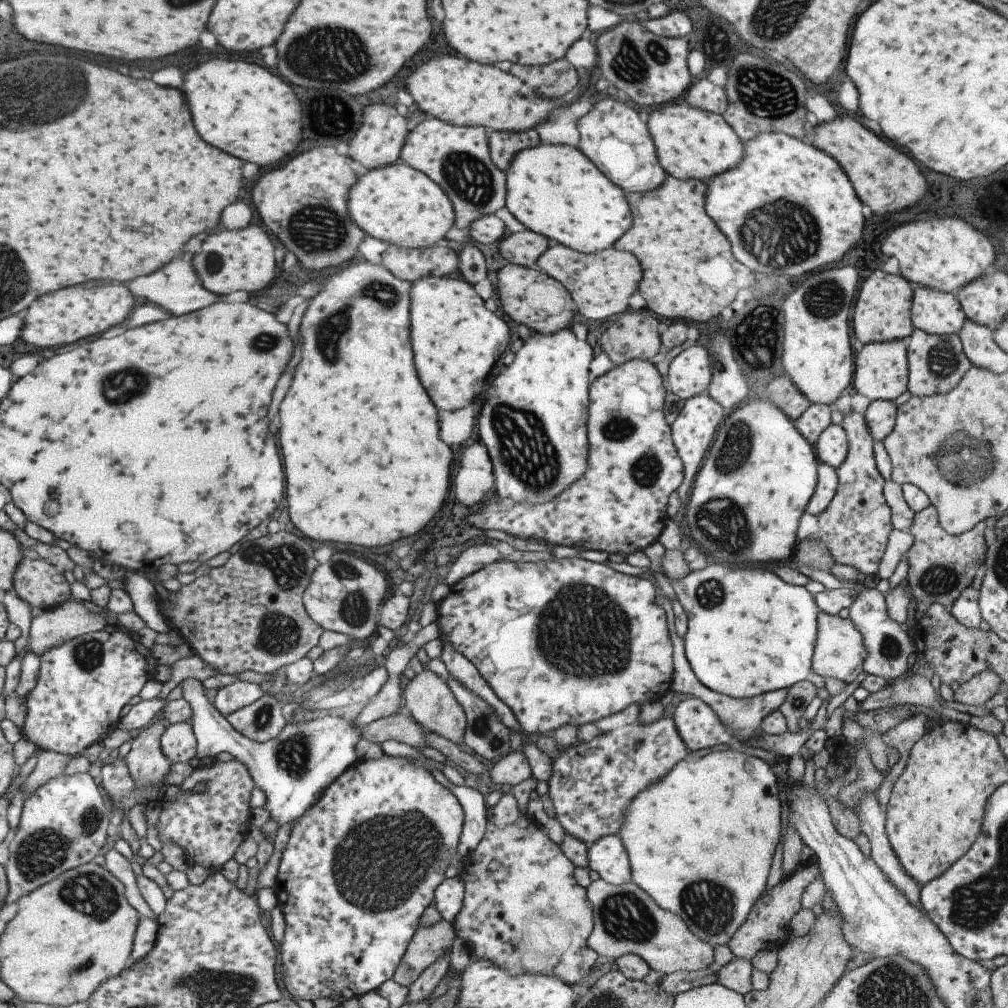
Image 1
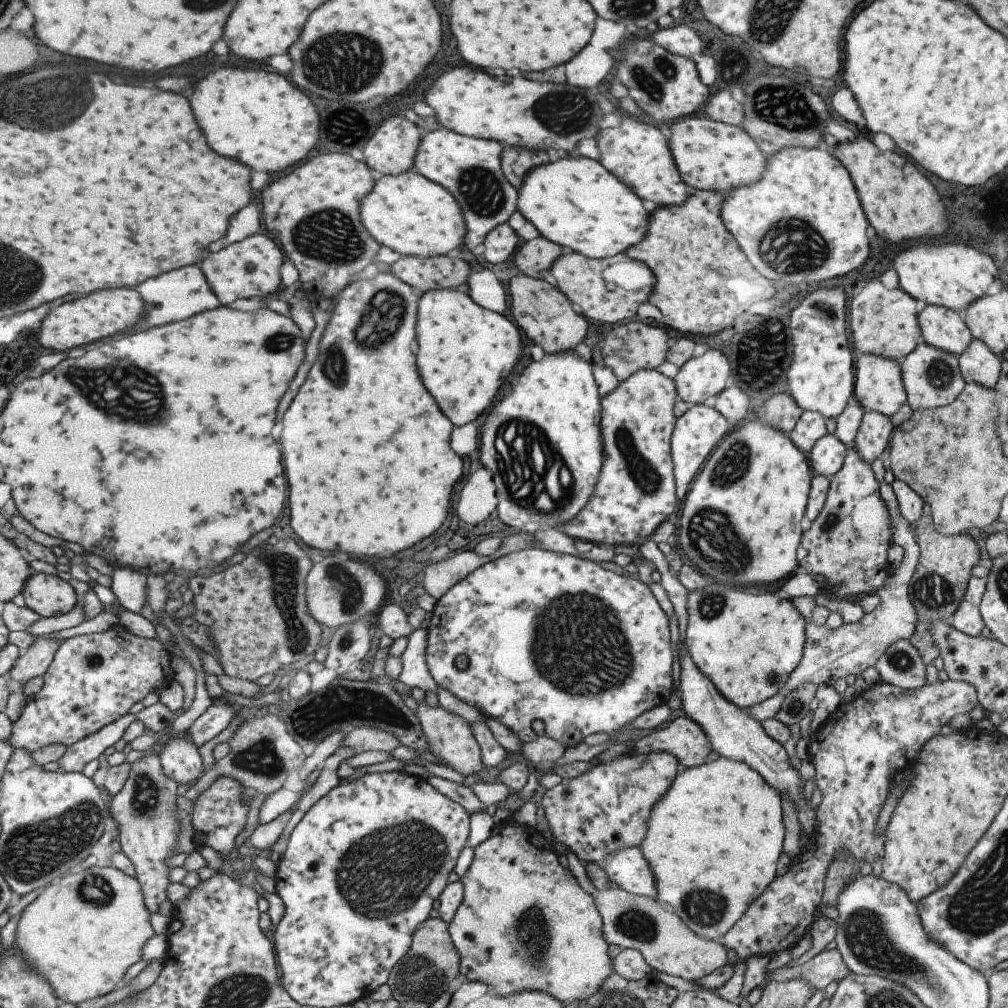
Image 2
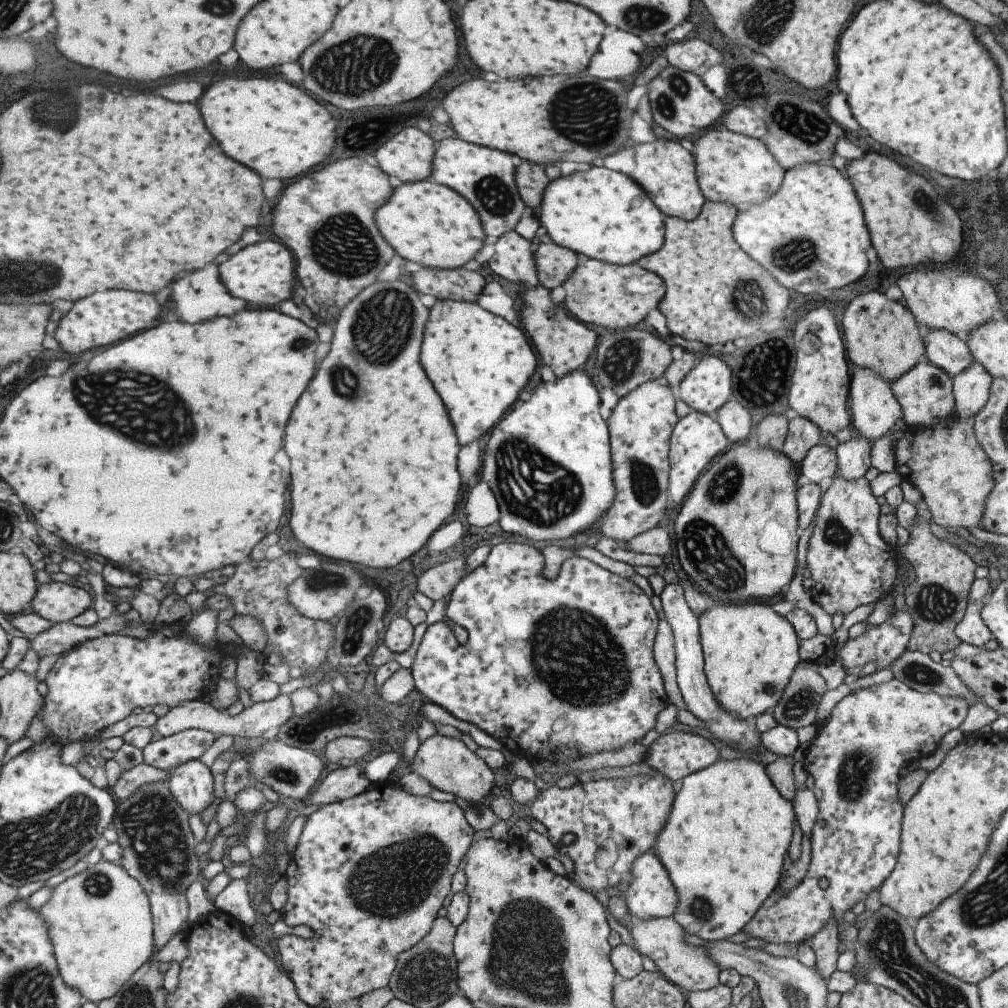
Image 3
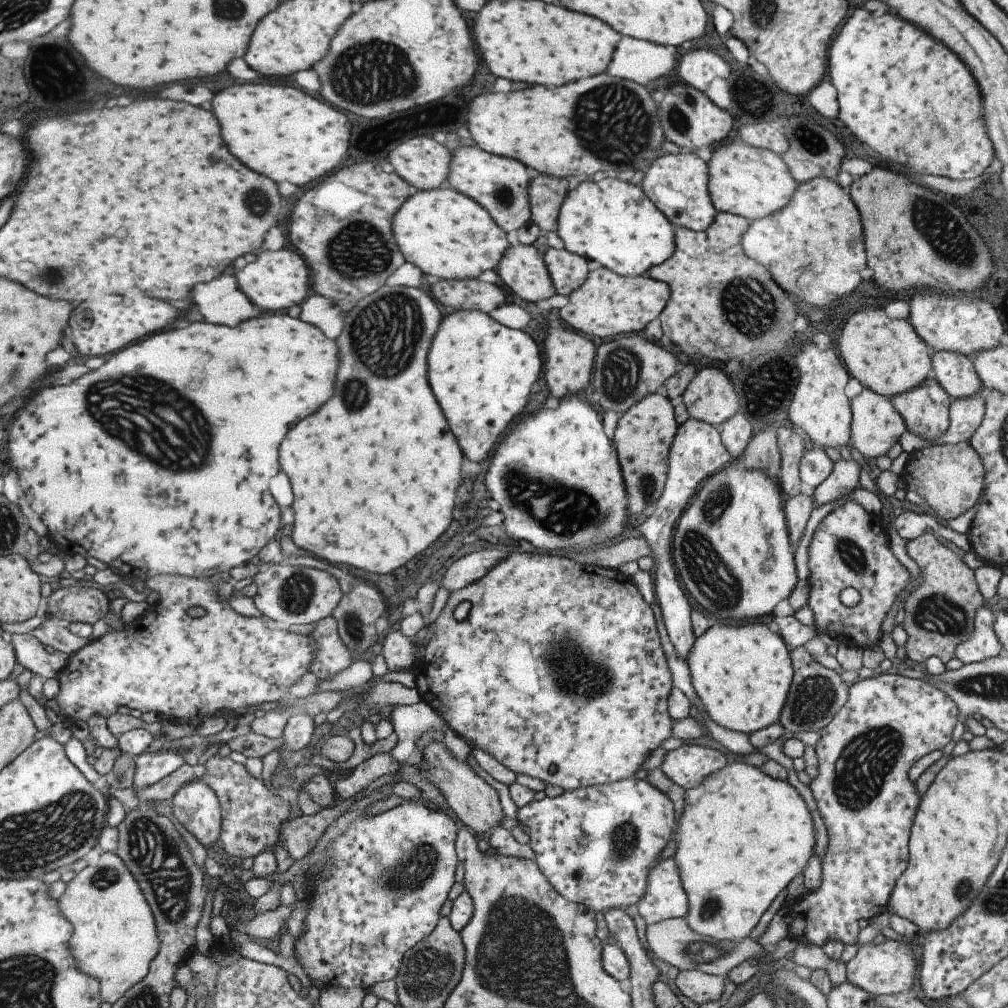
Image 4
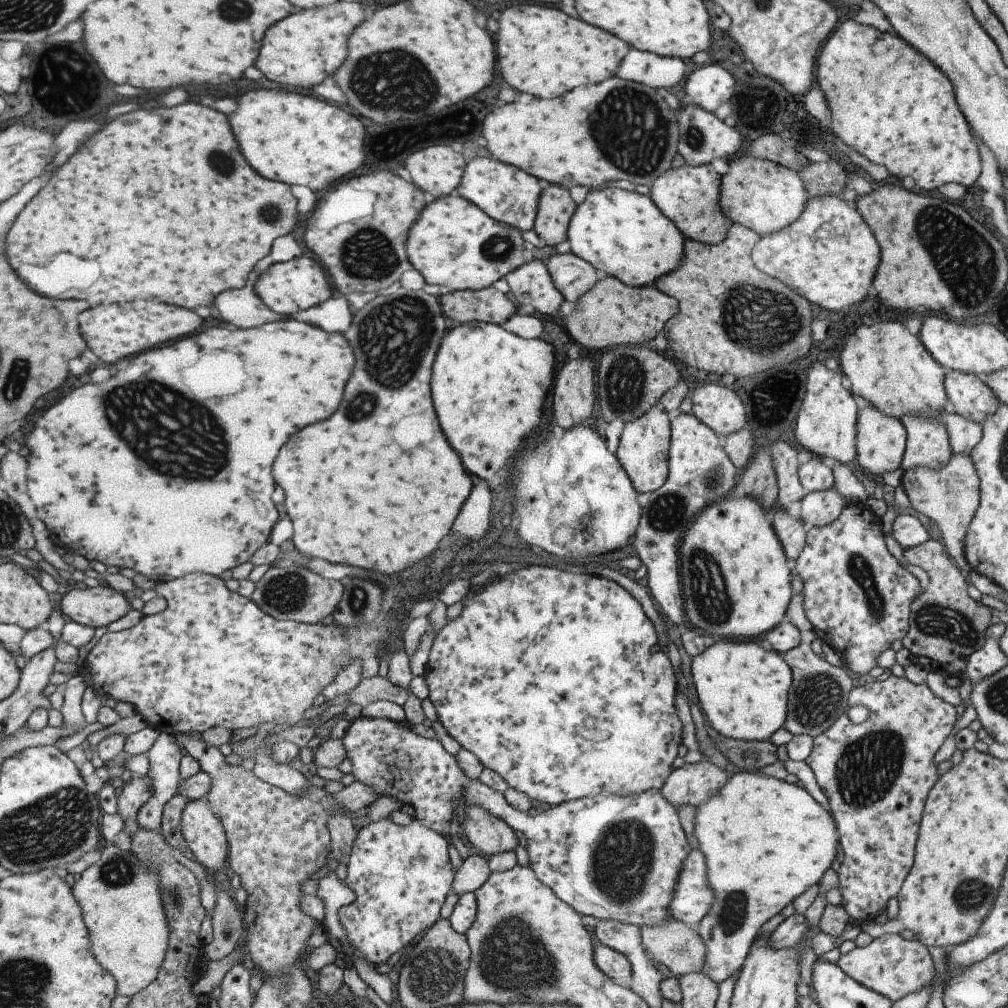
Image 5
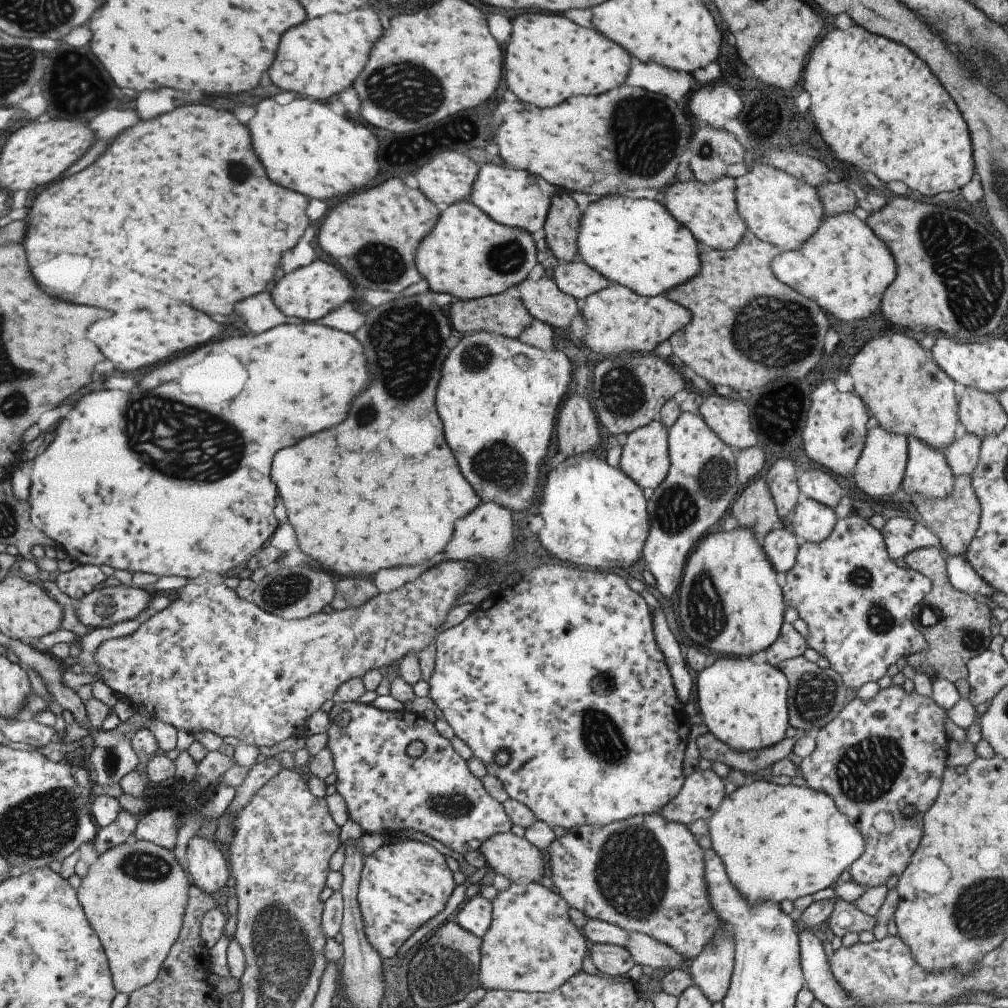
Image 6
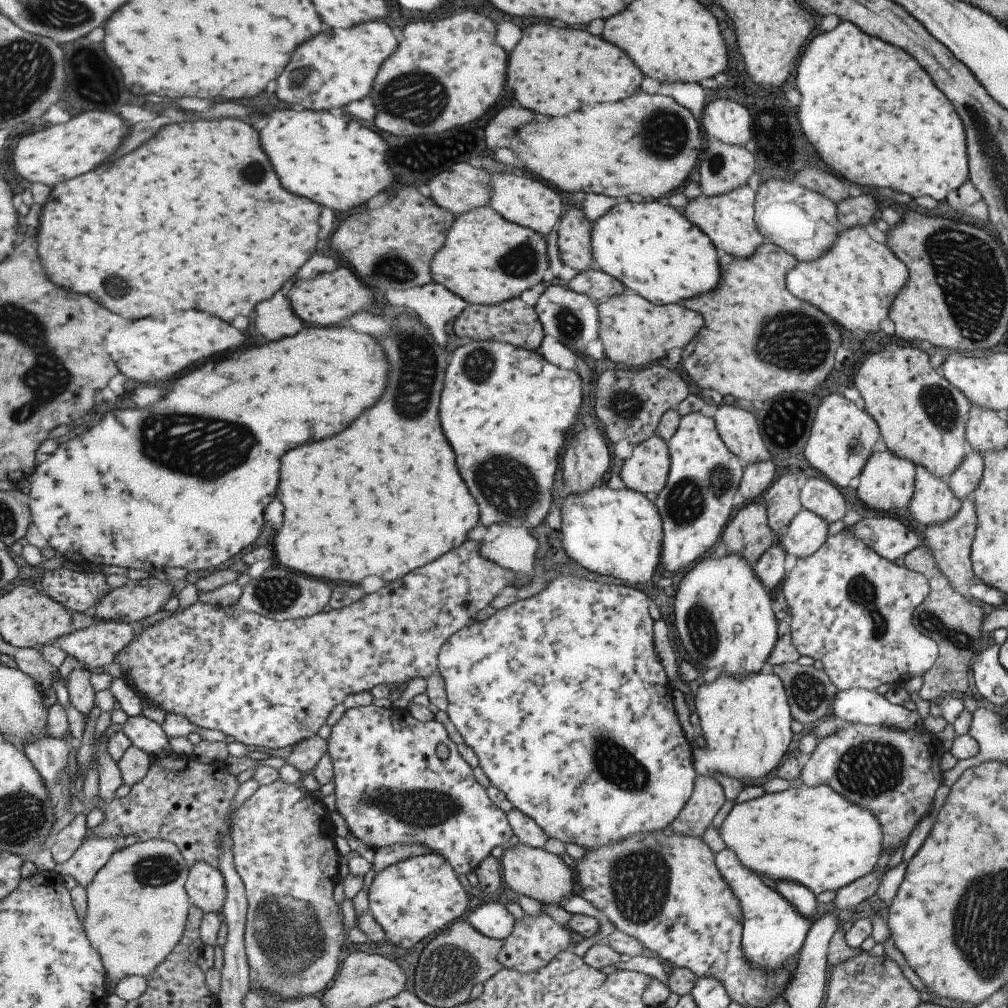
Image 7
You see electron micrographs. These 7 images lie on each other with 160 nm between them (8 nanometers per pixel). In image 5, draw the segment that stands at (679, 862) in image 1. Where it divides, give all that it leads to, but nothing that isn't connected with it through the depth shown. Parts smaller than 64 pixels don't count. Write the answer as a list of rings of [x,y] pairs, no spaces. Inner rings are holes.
[[[741,771],[732,774],[727,778],[727,781],[721,788],[717,788],[717,792],[715,792],[711,798],[707,798],[705,802],[701,802],[701,804],[695,808],[693,836],[697,840],[697,850],[699,850],[699,854],[703,856],[705,878],[707,878],[705,882],[707,882],[709,888],[713,890],[713,902],[711,902],[709,910],[705,912],[705,916],[695,925],[697,934],[701,936],[701,940],[703,940],[703,944],[705,944],[705,964],[703,964],[700,969],[700,973],[708,977],[711,981],[714,981],[717,985],[730,976],[733,976],[741,969],[760,926],[771,917],[777,915],[789,902],[792,902],[795,897],[805,892],[809,886],[818,884],[819,879],[823,876],[825,870],[830,868],[831,862],[833,862],[833,858],[835,858],[837,854],[837,842],[839,842],[839,840],[833,820],[834,819],[829,816],[829,812],[825,812],[801,786],[787,784],[784,780],[764,776],[759,772]]]

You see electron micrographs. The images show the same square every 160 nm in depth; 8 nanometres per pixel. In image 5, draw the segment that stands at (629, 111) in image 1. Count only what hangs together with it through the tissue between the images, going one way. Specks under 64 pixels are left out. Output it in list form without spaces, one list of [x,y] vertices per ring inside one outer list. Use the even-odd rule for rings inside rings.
[[[709,165],[667,169],[649,186],[649,198],[684,236],[703,244],[716,245],[725,238],[731,222],[720,207],[720,175]]]

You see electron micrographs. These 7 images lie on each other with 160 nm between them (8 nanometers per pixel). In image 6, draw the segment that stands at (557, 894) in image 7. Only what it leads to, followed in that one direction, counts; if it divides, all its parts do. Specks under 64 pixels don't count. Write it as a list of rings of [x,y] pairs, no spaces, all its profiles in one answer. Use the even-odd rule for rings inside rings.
[[[511,832],[493,834],[479,844],[485,863],[509,882],[539,882],[545,854]]]

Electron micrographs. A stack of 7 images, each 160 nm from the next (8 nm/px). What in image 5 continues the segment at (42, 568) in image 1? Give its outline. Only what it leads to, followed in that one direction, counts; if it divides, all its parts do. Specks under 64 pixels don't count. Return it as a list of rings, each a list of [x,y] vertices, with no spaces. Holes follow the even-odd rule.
[[[104,585],[71,590],[62,598],[61,610],[71,621],[96,629],[123,619],[131,608],[125,593]]]

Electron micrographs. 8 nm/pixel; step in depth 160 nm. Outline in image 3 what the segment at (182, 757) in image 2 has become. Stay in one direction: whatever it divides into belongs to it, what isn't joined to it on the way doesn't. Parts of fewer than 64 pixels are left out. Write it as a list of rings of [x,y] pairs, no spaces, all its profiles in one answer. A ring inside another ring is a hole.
[[[192,760],[171,769],[168,791],[189,814],[201,814],[213,801],[213,777],[210,768]]]

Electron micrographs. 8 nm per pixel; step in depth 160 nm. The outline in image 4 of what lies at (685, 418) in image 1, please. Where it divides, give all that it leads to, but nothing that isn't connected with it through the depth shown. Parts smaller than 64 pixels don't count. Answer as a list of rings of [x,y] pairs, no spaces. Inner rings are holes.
[[[689,417],[685,422],[678,424],[673,440],[671,441],[668,452],[668,469],[666,472],[666,479],[664,487],[662,488],[659,498],[652,504],[652,514],[647,518],[641,519],[638,524],[638,530],[641,537],[644,538],[645,544],[648,544],[650,550],[650,557],[652,558],[652,566],[655,567],[653,572],[652,590],[654,594],[654,601],[661,611],[663,626],[665,627],[668,638],[673,645],[674,652],[682,659],[690,652],[695,638],[692,633],[690,625],[689,602],[677,582],[677,576],[673,572],[672,558],[670,557],[670,547],[672,541],[672,532],[678,522],[678,518],[682,512],[687,508],[690,500],[695,495],[699,486],[707,478],[717,474],[721,469],[725,468],[732,461],[730,454],[725,450],[723,443],[720,441],[720,434],[717,427],[707,424],[706,422]]]

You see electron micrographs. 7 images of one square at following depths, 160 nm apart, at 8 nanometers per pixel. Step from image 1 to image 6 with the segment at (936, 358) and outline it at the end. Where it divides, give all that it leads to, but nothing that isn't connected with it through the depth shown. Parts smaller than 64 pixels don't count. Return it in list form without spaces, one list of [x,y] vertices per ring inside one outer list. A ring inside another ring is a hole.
[[[907,437],[906,443],[908,449],[901,490],[926,499],[945,498],[952,490],[954,476],[944,454],[912,437]]]

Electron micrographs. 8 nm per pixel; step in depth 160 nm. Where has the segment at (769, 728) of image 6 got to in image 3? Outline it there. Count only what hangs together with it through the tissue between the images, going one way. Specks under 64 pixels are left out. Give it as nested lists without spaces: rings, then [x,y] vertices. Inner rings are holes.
[[[763,602],[741,604],[741,606],[715,604],[711,610],[700,614],[697,620],[704,662],[703,672],[717,704],[731,716],[749,721],[757,715],[763,714],[767,708],[775,706],[795,665],[801,660],[798,657],[798,638],[795,631],[783,617],[772,611],[771,603],[767,602],[767,606],[763,606]]]

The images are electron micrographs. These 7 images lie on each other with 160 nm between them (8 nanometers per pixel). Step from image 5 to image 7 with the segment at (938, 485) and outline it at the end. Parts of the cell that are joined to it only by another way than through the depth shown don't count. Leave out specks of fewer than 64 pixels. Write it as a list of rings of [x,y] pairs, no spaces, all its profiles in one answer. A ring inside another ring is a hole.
[[[969,496],[961,501],[960,509],[953,515],[953,518],[940,525],[925,527],[925,531],[922,533],[922,538],[927,540],[932,551],[931,557],[934,559],[934,564],[948,580],[951,588],[960,594],[967,592],[969,586],[978,581],[970,563],[970,544],[974,537],[975,523],[974,504]]]

